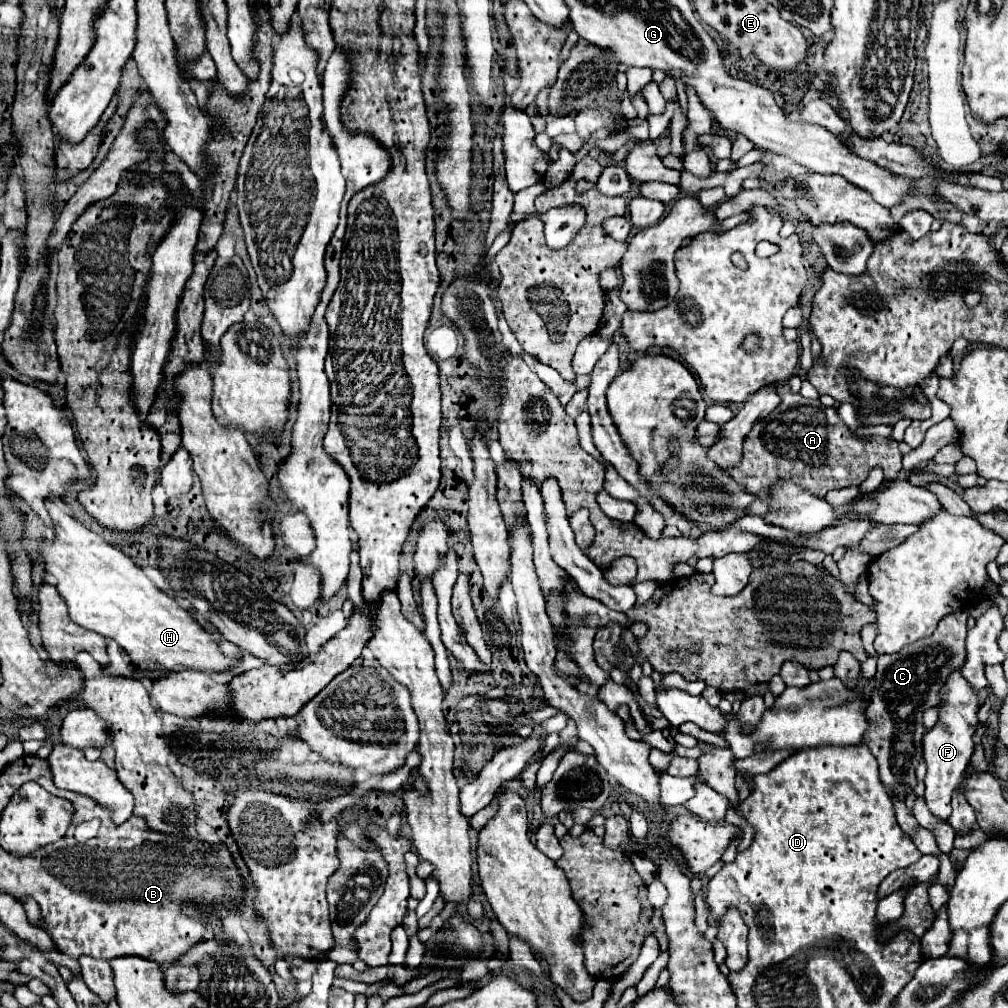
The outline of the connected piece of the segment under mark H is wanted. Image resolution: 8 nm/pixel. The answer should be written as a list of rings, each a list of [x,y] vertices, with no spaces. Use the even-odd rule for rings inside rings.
[[[46,499],[46,509],[50,511],[50,517],[52,517],[54,535],[42,537],[38,541],[40,559],[44,565],[44,571],[50,577],[54,577],[56,589],[66,601],[68,615],[74,623],[86,629],[92,629],[104,637],[112,637],[130,655],[134,665],[154,661],[168,671],[174,671],[176,667],[184,667],[184,669],[200,669],[204,673],[220,673],[234,665],[236,657],[224,657],[218,651],[216,637],[206,633],[188,611],[184,611],[174,599],[162,593],[128,555],[124,555],[118,547],[110,545],[100,535],[84,527],[72,515],[64,513],[60,507],[56,507],[52,499]]]

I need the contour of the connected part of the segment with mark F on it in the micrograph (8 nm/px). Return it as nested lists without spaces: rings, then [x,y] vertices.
[[[954,669],[948,675],[946,687],[942,689],[942,703],[936,709],[938,709],[938,721],[934,723],[932,729],[928,729],[924,733],[924,759],[928,765],[928,773],[924,779],[924,783],[926,783],[924,799],[936,817],[948,819],[950,811],[952,811],[950,797],[952,797],[954,789],[958,787],[960,779],[964,777],[964,771],[974,753],[972,735],[978,725],[978,709],[980,709],[978,691],[974,691],[974,687],[962,677],[962,673],[958,669]]]

